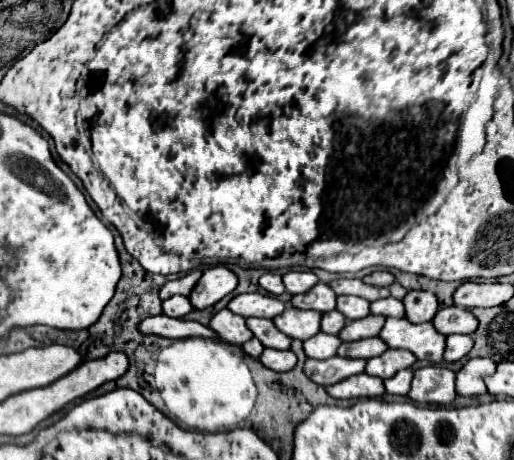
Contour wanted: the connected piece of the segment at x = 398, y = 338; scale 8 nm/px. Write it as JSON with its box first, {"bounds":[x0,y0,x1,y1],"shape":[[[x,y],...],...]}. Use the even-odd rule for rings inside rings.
{"bounds":[380,319,446,363],"shape":[[[386,319],[380,337],[388,341],[392,349],[408,349],[418,359],[430,363],[442,363],[446,337],[434,329],[432,323],[414,325],[408,319]]]}

